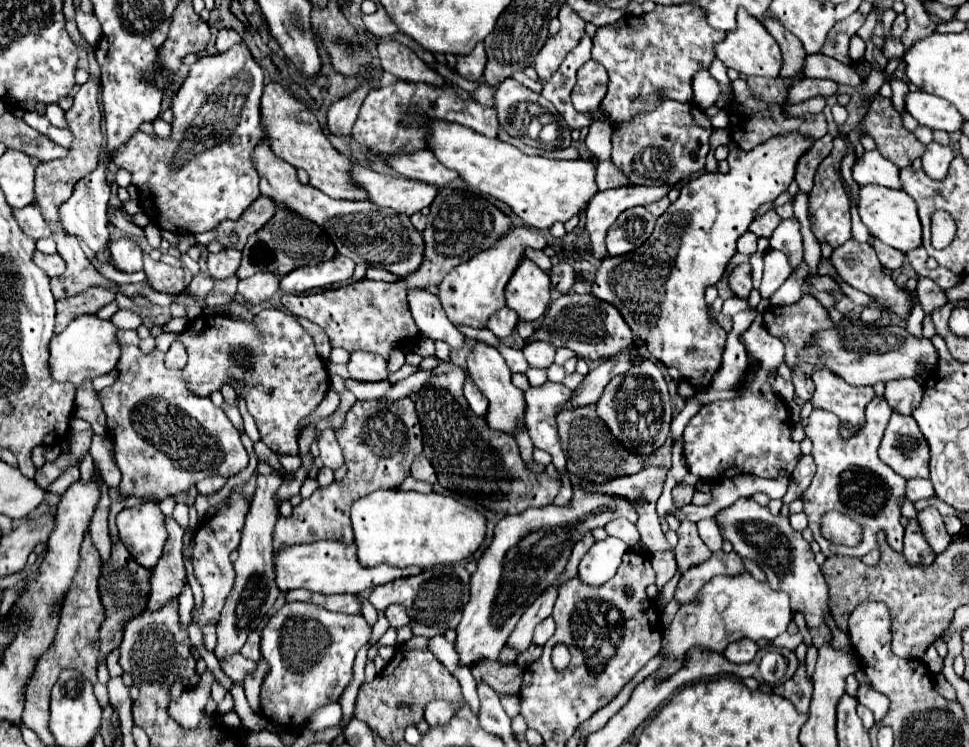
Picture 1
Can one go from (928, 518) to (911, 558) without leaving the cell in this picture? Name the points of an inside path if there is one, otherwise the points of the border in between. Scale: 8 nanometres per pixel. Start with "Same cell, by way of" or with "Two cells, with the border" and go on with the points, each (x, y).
Two cells, with the border (917, 518), (918, 524), (920, 524), (921, 526), (926, 542), (928, 542), (929, 547), (933, 550), (933, 555), (936, 555), (937, 557)

